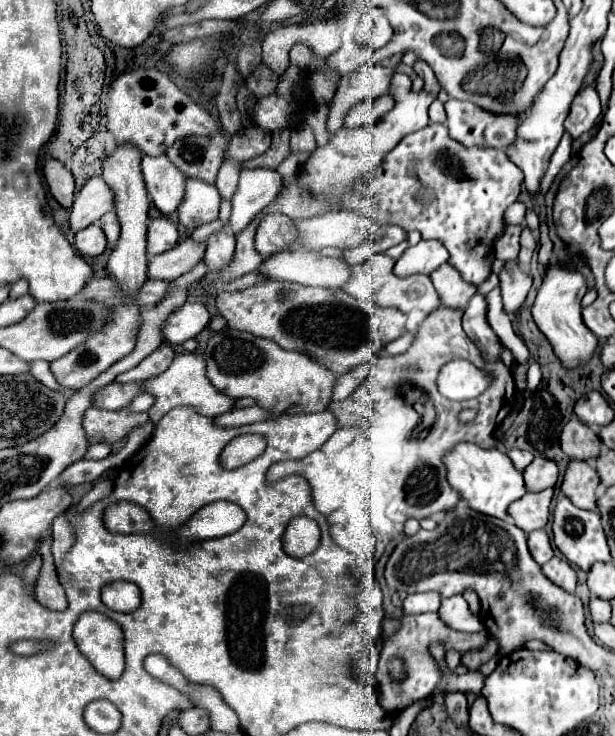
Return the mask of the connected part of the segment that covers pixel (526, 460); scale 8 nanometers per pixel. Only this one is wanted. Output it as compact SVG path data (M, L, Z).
M513 448L513 450L509 450L507 452L507 456L511 458L511 462L515 464L515 468L517 470L525 470L529 464L531 464L531 460L533 460L533 454L531 452L525 452L525 450L517 450L517 448Z

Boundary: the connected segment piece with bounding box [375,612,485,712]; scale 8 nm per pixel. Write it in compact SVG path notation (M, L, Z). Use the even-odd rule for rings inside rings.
M417 614L417 616L403 616L403 624L401 630L397 634L393 634L391 638L385 638L383 642L383 650L381 650L381 660L379 660L379 674L375 678L375 684L379 686L379 690L383 690L383 704L389 712L399 712L405 706L413 704L419 698L425 698L433 692L441 672L437 668L437 664L433 662L431 654L429 654L429 644L441 640L445 644L445 650L449 648L457 648L461 654L465 654L471 648L479 648L485 642L485 634L465 634L465 632L457 632L453 628L449 628L447 624L443 624L443 620L435 614ZM393 658L403 660L405 664L405 672L409 678L409 684L395 684L391 682L389 674L389 662Z

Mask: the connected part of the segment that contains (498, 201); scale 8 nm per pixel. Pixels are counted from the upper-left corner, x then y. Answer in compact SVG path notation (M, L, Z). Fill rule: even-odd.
M427 124L425 128L405 136L397 148L393 148L383 166L377 170L377 174L373 174L369 180L361 180L357 186L353 186L345 196L341 196L341 200L337 204L333 204L331 198L325 200L313 200L313 196L305 190L301 190L297 186L297 178L291 178L289 184L283 188L283 196L279 196L269 208L265 208L239 236L237 236L237 246L235 246L235 254L233 260L225 266L225 270L221 272L207 272L207 276L199 282L201 286L209 286L209 284L225 284L231 282L239 276L245 276L249 272L255 272L259 268L259 264L263 262L261 254L253 248L253 236L257 230L259 220L265 214L271 212L281 212L287 214L289 218L311 218L311 216L319 216L331 210L343 210L349 208L351 212L357 212L361 216L385 222L385 224L395 224L401 226L403 230L411 232L411 230L419 230L421 236L425 240L439 240L443 242L443 246L449 252L449 264L455 266L461 274L463 280L479 286L481 282L485 282L491 274L491 266L487 264L487 258L493 254L493 244L495 240L505 232L507 222L505 222L505 210L519 198L521 192L521 182L523 182L523 172L509 160L509 156L503 150L495 150L495 148L465 148L459 142L455 142L453 138L449 138L449 132L445 128L445 124Z

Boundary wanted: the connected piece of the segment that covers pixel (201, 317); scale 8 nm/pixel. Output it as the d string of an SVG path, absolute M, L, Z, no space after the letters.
M185 302L181 308L173 310L171 316L167 316L161 332L171 344L183 344L189 338L195 338L207 326L207 322L209 312L203 304Z

